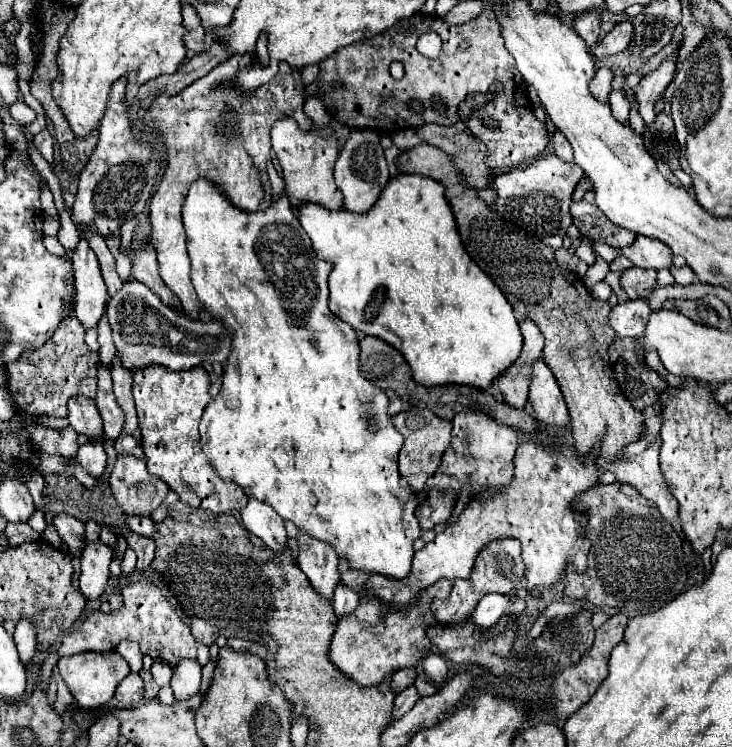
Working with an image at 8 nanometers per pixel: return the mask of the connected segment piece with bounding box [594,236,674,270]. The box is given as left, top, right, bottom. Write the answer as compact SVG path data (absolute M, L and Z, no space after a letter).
M636 236L636 242L628 248L612 248L602 242L594 242L594 250L606 262L614 260L616 256L626 256L634 266L654 268L654 270L670 268L672 256L674 256L674 254L670 254L670 248L664 242L658 242L654 238L646 238L646 236Z

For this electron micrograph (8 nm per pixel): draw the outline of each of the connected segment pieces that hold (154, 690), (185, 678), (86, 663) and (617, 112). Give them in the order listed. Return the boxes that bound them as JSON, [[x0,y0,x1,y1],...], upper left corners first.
[[140,670,160,700],[172,658,202,700],[58,652,130,710],[608,90,630,124]]

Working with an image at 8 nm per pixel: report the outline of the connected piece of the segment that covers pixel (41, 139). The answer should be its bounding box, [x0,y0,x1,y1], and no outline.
[34,129,54,166]

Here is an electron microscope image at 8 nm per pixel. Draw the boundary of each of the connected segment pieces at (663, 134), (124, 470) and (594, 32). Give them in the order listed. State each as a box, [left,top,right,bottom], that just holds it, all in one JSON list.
[[642,112,680,170],[108,456,170,516],[574,8,602,48]]

